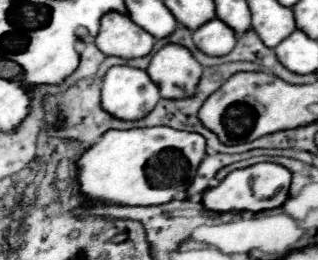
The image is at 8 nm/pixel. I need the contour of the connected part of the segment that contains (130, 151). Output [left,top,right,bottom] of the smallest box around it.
[80,127,206,205]

